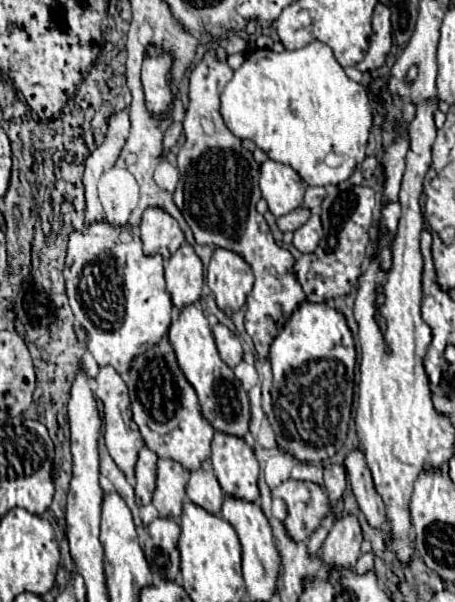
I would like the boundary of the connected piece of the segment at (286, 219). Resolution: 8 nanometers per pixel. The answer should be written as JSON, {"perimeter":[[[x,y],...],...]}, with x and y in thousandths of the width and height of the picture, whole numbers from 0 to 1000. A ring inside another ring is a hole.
{"perimeter":[[[657,344],[657,347],[648,347],[648,350],[640,350],[640,354],[631,354],[631,357],[622,357],[622,360],[613,360],[609,364],[609,377],[618,380],[618,384],[648,384],[648,380],[657,380],[675,364],[679,364],[679,350],[675,347],[666,347],[666,344]]]}

